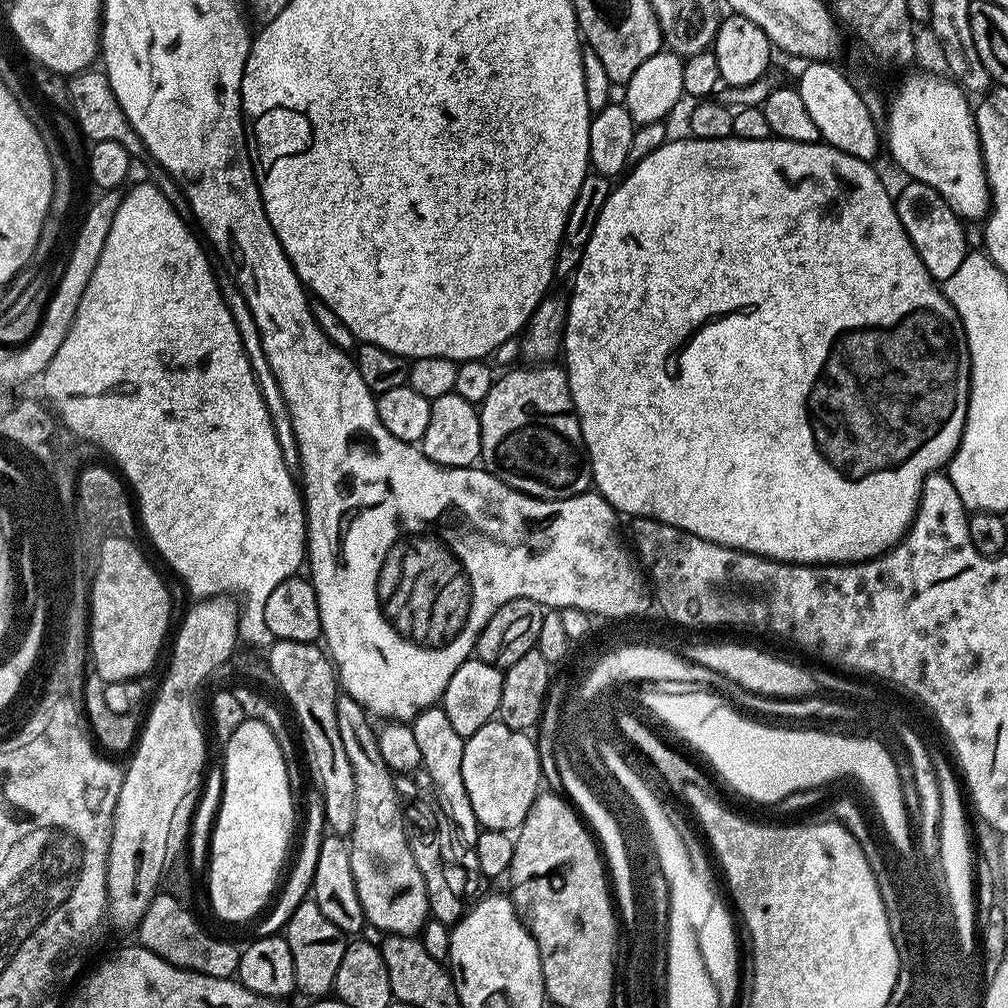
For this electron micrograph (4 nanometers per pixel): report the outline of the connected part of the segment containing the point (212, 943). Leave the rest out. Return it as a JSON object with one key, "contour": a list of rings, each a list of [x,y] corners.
{"contour":[[[157,894],[150,902],[146,914],[138,929],[139,943],[149,948],[158,958],[185,972],[199,974],[201,977],[227,981],[228,976],[235,977],[240,967],[241,949],[227,944],[224,940],[215,940],[208,932],[200,929],[200,924],[187,912],[185,905],[167,894]]]}

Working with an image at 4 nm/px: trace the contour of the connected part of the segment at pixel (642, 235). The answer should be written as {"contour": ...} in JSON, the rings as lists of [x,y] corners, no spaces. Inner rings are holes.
{"contour":[[[672,138],[672,139],[669,139],[669,140],[668,140],[668,141],[667,141],[667,142],[665,142],[665,143],[664,143],[664,144],[663,144],[663,145],[661,145],[661,146],[660,146],[660,147],[659,147],[659,148],[656,148],[656,149],[654,149],[654,151],[653,151],[653,152],[651,152],[651,153],[649,153],[649,155],[648,155],[648,156],[642,156],[642,157],[639,157],[639,159],[637,159],[637,160],[636,160],[636,161],[635,161],[635,164],[636,164],[636,169],[634,169],[634,168],[635,168],[635,164],[634,164],[634,167],[633,167],[633,168],[632,168],[632,169],[631,169],[631,171],[629,171],[629,172],[628,172],[628,173],[627,173],[627,175],[625,175],[625,176],[624,176],[624,177],[623,177],[623,180],[624,180],[624,179],[625,179],[625,180],[624,180],[624,184],[619,184],[619,183],[617,183],[617,184],[616,184],[616,185],[615,185],[615,187],[613,187],[613,190],[612,190],[612,193],[611,193],[611,194],[610,194],[610,195],[609,195],[609,196],[608,196],[608,197],[607,197],[607,198],[606,198],[606,202],[605,202],[605,203],[604,203],[604,205],[603,205],[603,206],[602,206],[602,210],[601,210],[601,211],[600,211],[600,213],[599,213],[599,214],[598,214],[598,222],[594,222],[594,230],[593,230],[593,231],[592,231],[592,233],[591,233],[591,234],[590,234],[590,238],[589,238],[589,239],[588,239],[588,245],[587,245],[587,246],[586,246],[586,247],[584,247],[584,250],[583,250],[583,252],[581,252],[581,253],[580,253],[580,262],[579,262],[579,264],[577,264],[577,265],[576,265],[576,267],[575,267],[575,269],[574,269],[574,275],[573,275],[573,276],[572,276],[572,277],[571,277],[571,279],[572,279],[572,278],[573,278],[573,280],[572,280],[572,296],[571,296],[571,295],[569,295],[569,296],[568,296],[568,297],[567,297],[567,302],[568,302],[568,315],[567,315],[567,317],[566,317],[566,319],[565,319],[565,321],[564,321],[564,342],[563,342],[563,345],[562,345],[562,364],[563,364],[563,367],[564,367],[564,368],[565,368],[565,369],[566,369],[566,371],[567,371],[567,374],[568,374],[568,385],[569,385],[569,386],[570,386],[570,394],[571,394],[571,395],[572,395],[572,406],[573,406],[573,409],[574,409],[574,411],[575,411],[575,413],[576,413],[576,416],[577,416],[577,418],[578,418],[578,419],[579,419],[579,420],[580,420],[580,433],[581,433],[581,434],[582,434],[582,438],[583,438],[583,439],[584,439],[584,450],[585,450],[585,452],[587,452],[587,454],[588,454],[588,462],[589,462],[589,465],[590,465],[590,467],[591,467],[591,469],[592,469],[592,484],[593,484],[593,485],[594,485],[594,488],[595,488],[595,491],[596,491],[596,492],[597,492],[597,493],[599,493],[599,495],[601,495],[601,496],[603,496],[603,497],[604,497],[604,499],[605,499],[605,500],[607,500],[607,501],[608,501],[608,503],[609,503],[609,504],[611,504],[611,505],[612,505],[612,507],[613,507],[613,508],[615,508],[615,509],[616,509],[616,511],[617,511],[617,513],[620,513],[620,514],[623,514],[623,515],[624,515],[624,512],[625,512],[625,514],[626,514],[626,515],[628,515],[628,518],[643,518],[643,519],[646,519],[646,520],[660,520],[660,521],[661,521],[661,522],[662,522],[662,523],[664,523],[664,524],[669,524],[669,525],[670,525],[670,526],[674,526],[674,527],[675,527],[675,528],[681,528],[681,529],[682,529],[682,531],[683,531],[683,532],[689,532],[689,533],[690,533],[690,534],[694,534],[694,535],[695,535],[695,536],[697,536],[697,537],[698,537],[698,538],[702,538],[702,539],[703,539],[703,540],[709,540],[709,541],[710,541],[710,542],[714,542],[714,543],[715,543],[715,544],[721,544],[721,545],[722,545],[722,546],[723,546],[723,547],[724,547],[724,548],[737,548],[737,549],[738,549],[738,550],[739,550],[739,552],[752,552],[752,553],[754,553],[754,554],[755,554],[755,556],[762,556],[762,557],[764,557],[764,559],[765,559],[765,560],[778,560],[778,561],[780,561],[780,563],[782,563],[782,564],[811,564],[811,565],[813,565],[813,566],[823,566],[823,565],[826,565],[826,564],[858,564],[858,563],[861,563],[861,562],[863,562],[863,561],[866,561],[866,560],[875,560],[875,559],[876,559],[876,557],[877,557],[877,556],[883,556],[883,555],[884,555],[884,554],[885,554],[885,553],[888,553],[888,552],[890,552],[890,551],[892,551],[892,549],[893,549],[893,548],[895,548],[895,547],[896,547],[896,545],[897,545],[897,544],[899,544],[899,543],[900,543],[900,541],[901,541],[901,540],[903,540],[903,539],[905,539],[905,536],[906,536],[906,533],[907,533],[907,531],[908,531],[908,529],[909,529],[909,528],[911,528],[911,527],[912,527],[912,519],[914,519],[914,517],[915,517],[915,516],[916,516],[916,510],[917,510],[917,508],[919,508],[919,506],[920,506],[920,493],[921,493],[921,492],[923,492],[923,491],[924,491],[924,483],[925,483],[925,482],[926,482],[926,478],[927,478],[927,477],[928,477],[928,476],[930,476],[930,475],[933,475],[933,474],[936,474],[936,473],[939,473],[939,472],[940,472],[940,471],[941,471],[941,469],[943,469],[943,468],[944,468],[944,467],[945,467],[945,465],[947,465],[947,464],[948,464],[948,463],[949,463],[949,461],[951,461],[951,459],[952,459],[952,457],[953,457],[953,456],[955,456],[955,455],[956,455],[956,448],[957,448],[957,447],[959,447],[959,445],[960,445],[960,439],[962,439],[962,437],[964,437],[964,423],[965,423],[965,422],[966,422],[966,418],[967,418],[967,417],[968,417],[968,395],[969,395],[969,394],[970,394],[970,392],[971,392],[971,390],[972,390],[972,358],[971,358],[971,356],[970,356],[970,354],[969,354],[969,353],[968,353],[968,338],[967,338],[967,336],[966,336],[966,330],[965,330],[965,329],[964,329],[964,323],[962,323],[962,322],[961,322],[961,320],[960,320],[960,316],[959,316],[959,314],[957,314],[957,313],[956,313],[956,310],[955,310],[955,308],[954,308],[954,306],[953,306],[953,305],[952,305],[952,303],[951,303],[951,301],[949,301],[949,300],[948,300],[948,299],[947,299],[947,297],[945,297],[945,296],[944,296],[944,293],[943,293],[943,291],[942,291],[942,288],[941,288],[941,285],[940,285],[940,284],[939,284],[939,283],[937,283],[937,281],[935,281],[935,280],[933,280],[933,279],[932,279],[932,275],[930,275],[930,273],[929,273],[929,272],[928,272],[928,271],[927,271],[927,270],[926,270],[926,266],[925,266],[925,265],[924,265],[924,263],[923,263],[923,262],[922,262],[922,258],[918,258],[918,250],[914,250],[914,246],[913,246],[913,245],[912,245],[912,243],[911,243],[911,242],[910,242],[910,238],[909,238],[909,237],[908,237],[908,235],[907,235],[907,234],[906,234],[906,230],[905,230],[905,229],[904,229],[904,227],[903,227],[903,226],[902,226],[902,222],[901,222],[901,221],[900,221],[900,219],[899,219],[899,218],[898,218],[898,214],[897,214],[897,213],[896,213],[896,201],[895,201],[895,199],[894,199],[894,196],[893,196],[893,193],[892,193],[892,192],[891,192],[891,191],[890,191],[890,192],[889,192],[889,193],[888,193],[888,188],[887,188],[887,186],[886,186],[886,185],[884,185],[884,184],[883,184],[883,182],[882,182],[882,181],[880,181],[880,176],[879,176],[879,174],[878,174],[878,173],[876,173],[876,172],[875,172],[875,170],[874,170],[874,169],[872,169],[872,167],[873,167],[873,165],[872,165],[872,164],[871,164],[871,163],[869,163],[869,161],[866,161],[866,160],[859,160],[859,159],[858,159],[858,158],[854,158],[854,157],[853,157],[853,156],[851,156],[851,155],[850,155],[850,154],[846,154],[846,153],[845,153],[845,152],[843,152],[843,151],[842,151],[842,150],[838,150],[838,149],[837,149],[837,148],[831,148],[831,147],[830,147],[830,146],[829,146],[829,145],[828,145],[828,144],[825,144],[825,143],[823,143],[823,142],[817,142],[817,143],[815,143],[815,144],[807,144],[807,143],[806,143],[806,142],[790,142],[790,141],[789,141],[789,140],[778,140],[778,139],[775,139],[775,138],[769,138],[769,139],[767,139],[767,140],[738,140],[738,139],[735,139],[735,138],[729,138],[729,139],[726,139],[726,140],[698,140],[698,139],[695,139],[695,138],[687,138],[687,139],[688,139],[688,140],[673,140],[673,138]]]}

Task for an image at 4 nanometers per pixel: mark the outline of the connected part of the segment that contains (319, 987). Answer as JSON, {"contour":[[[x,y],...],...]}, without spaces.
{"contour":[[[309,898],[301,902],[294,914],[290,914],[282,935],[290,946],[290,958],[294,958],[297,989],[311,998],[327,997],[335,989],[338,966],[349,946],[345,932],[334,926],[334,922],[330,922],[330,918],[318,910],[315,900]]]}

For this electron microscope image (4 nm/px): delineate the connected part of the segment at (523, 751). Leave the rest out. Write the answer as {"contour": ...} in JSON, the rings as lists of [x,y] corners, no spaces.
{"contour":[[[494,718],[465,739],[462,778],[481,829],[506,833],[519,829],[530,806],[541,795],[540,752],[530,737],[528,732],[514,730]]]}

